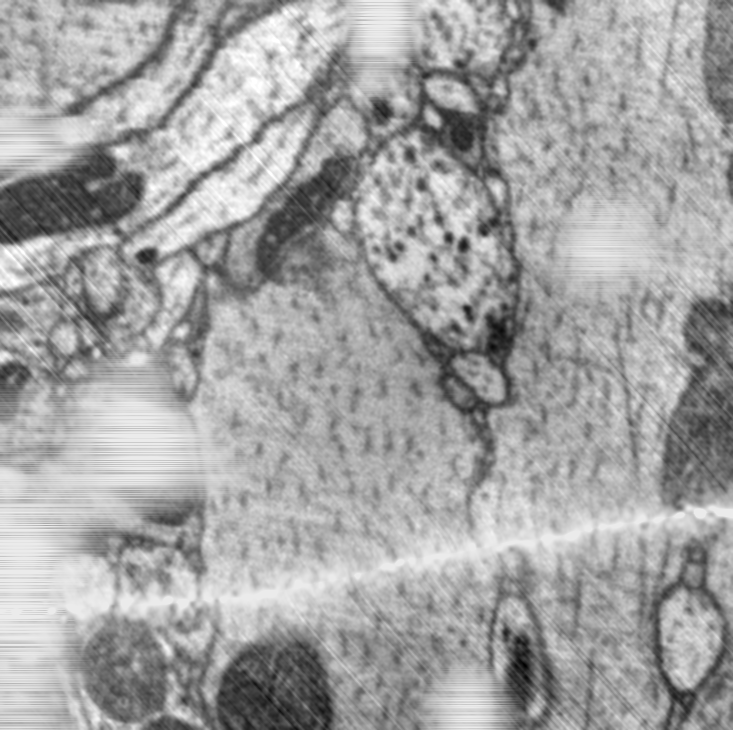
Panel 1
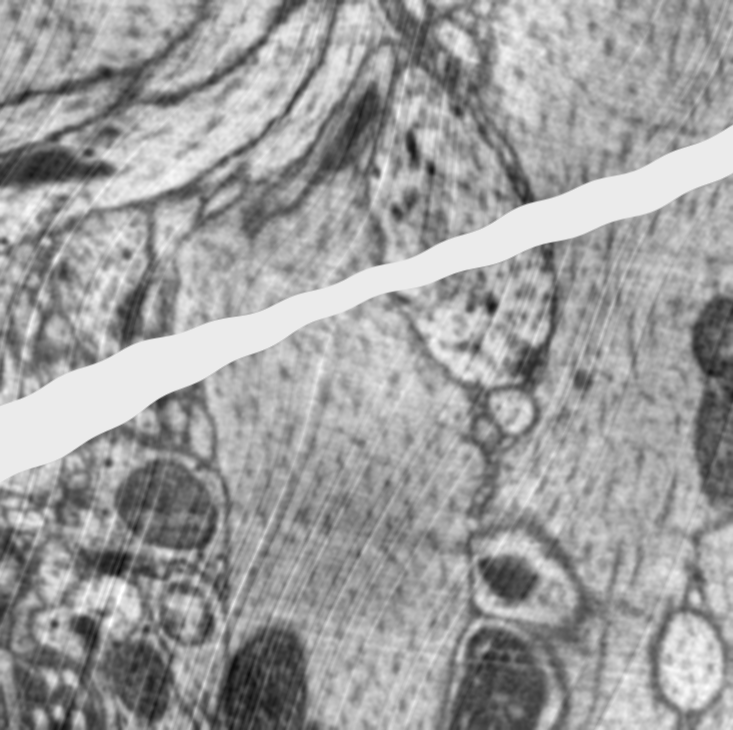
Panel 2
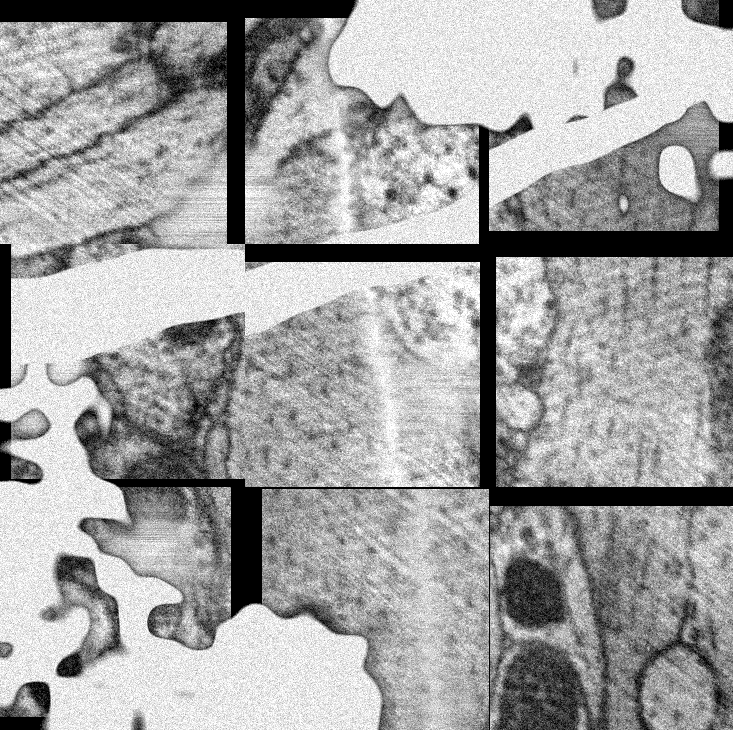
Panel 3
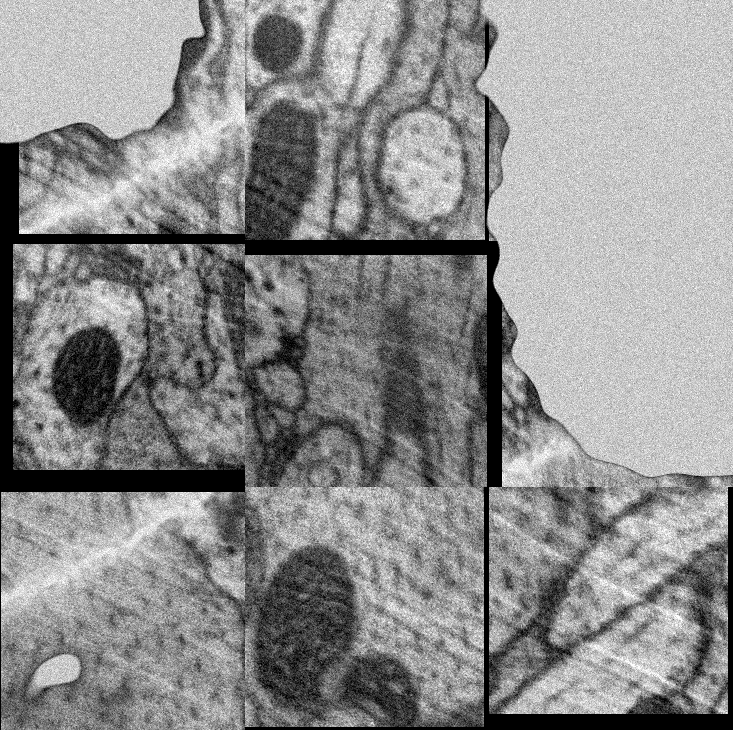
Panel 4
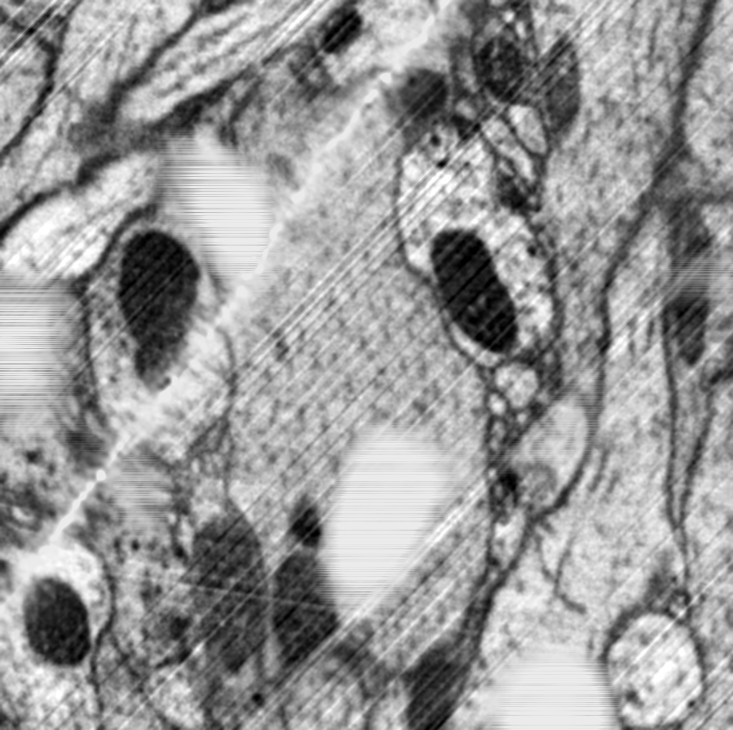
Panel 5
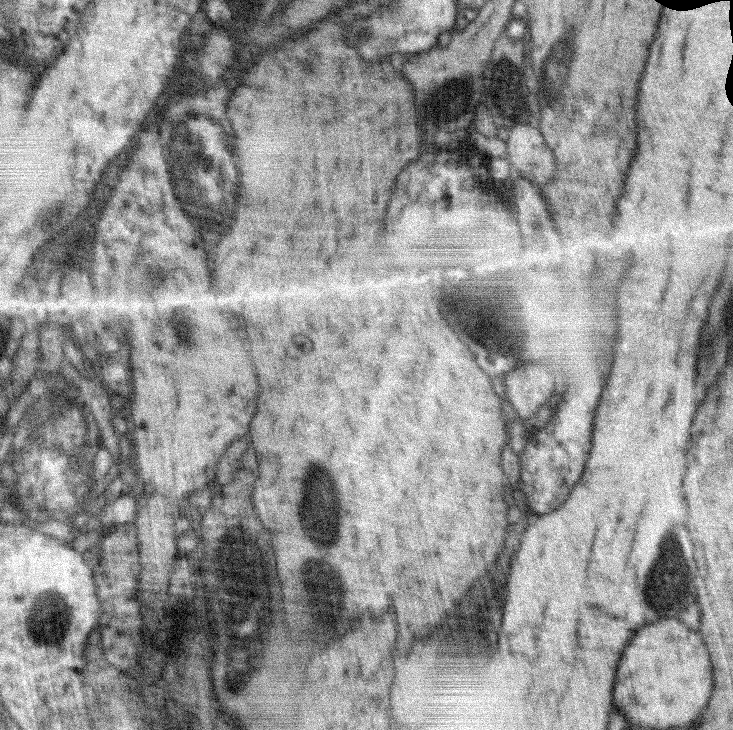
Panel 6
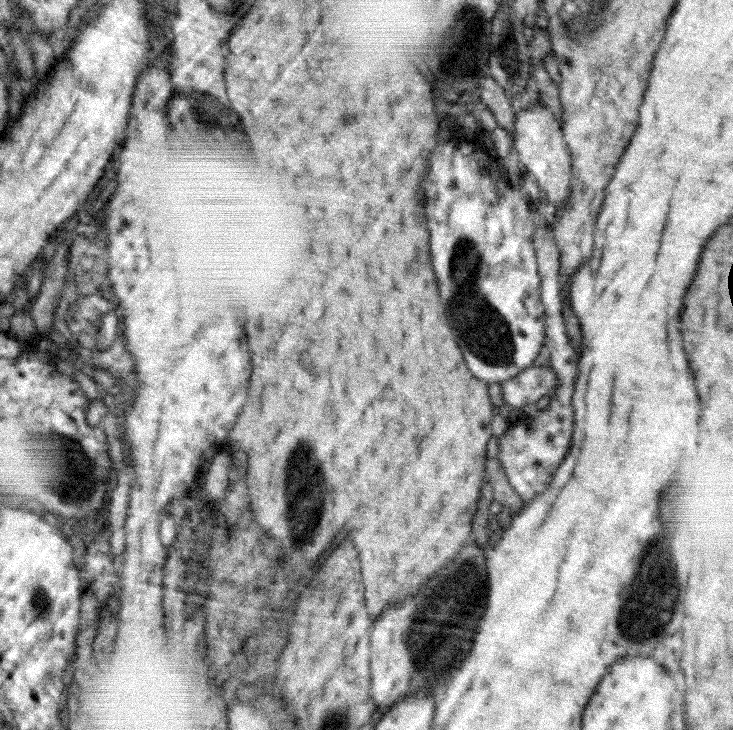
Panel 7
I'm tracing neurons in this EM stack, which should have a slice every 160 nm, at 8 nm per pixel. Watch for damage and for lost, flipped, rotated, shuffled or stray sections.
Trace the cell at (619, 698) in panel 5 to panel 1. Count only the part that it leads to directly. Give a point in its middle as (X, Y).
(692, 631)

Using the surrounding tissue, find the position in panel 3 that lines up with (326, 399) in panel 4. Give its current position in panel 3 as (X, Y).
(562, 426)

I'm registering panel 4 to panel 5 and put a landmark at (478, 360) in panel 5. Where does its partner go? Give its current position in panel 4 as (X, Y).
(243, 599)

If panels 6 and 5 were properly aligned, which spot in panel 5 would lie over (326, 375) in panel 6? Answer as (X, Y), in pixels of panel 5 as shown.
(315, 365)

